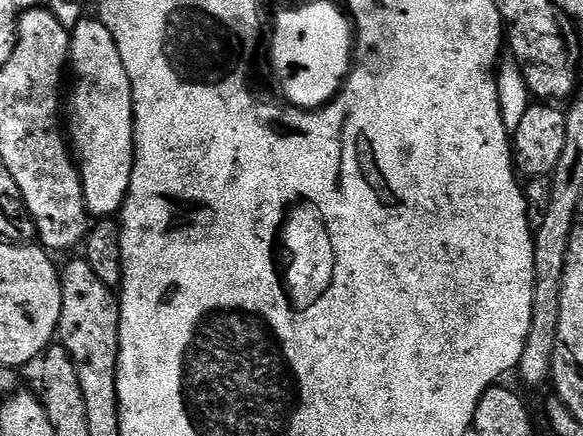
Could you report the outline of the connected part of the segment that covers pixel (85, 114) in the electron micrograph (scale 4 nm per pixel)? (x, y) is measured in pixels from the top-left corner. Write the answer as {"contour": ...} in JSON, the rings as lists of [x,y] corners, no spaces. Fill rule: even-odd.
{"contour":[[[82,20],[71,30],[71,82],[73,78],[73,91],[67,94],[67,138],[71,143],[72,153],[81,172],[81,183],[83,184],[83,194],[85,203],[90,215],[97,220],[109,220],[120,215],[121,206],[125,203],[125,197],[131,184],[131,172],[133,171],[133,85],[127,76],[127,68],[123,64],[123,56],[119,54],[117,42],[111,36],[111,32],[99,20]]]}

